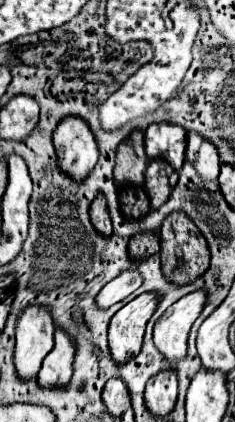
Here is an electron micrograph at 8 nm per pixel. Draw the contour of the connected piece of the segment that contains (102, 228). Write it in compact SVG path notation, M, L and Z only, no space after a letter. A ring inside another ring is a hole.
M98 194L92 202L90 202L90 220L94 224L94 228L102 234L102 236L110 236L112 234L112 222L110 222L110 214L106 208L106 198L102 194Z

